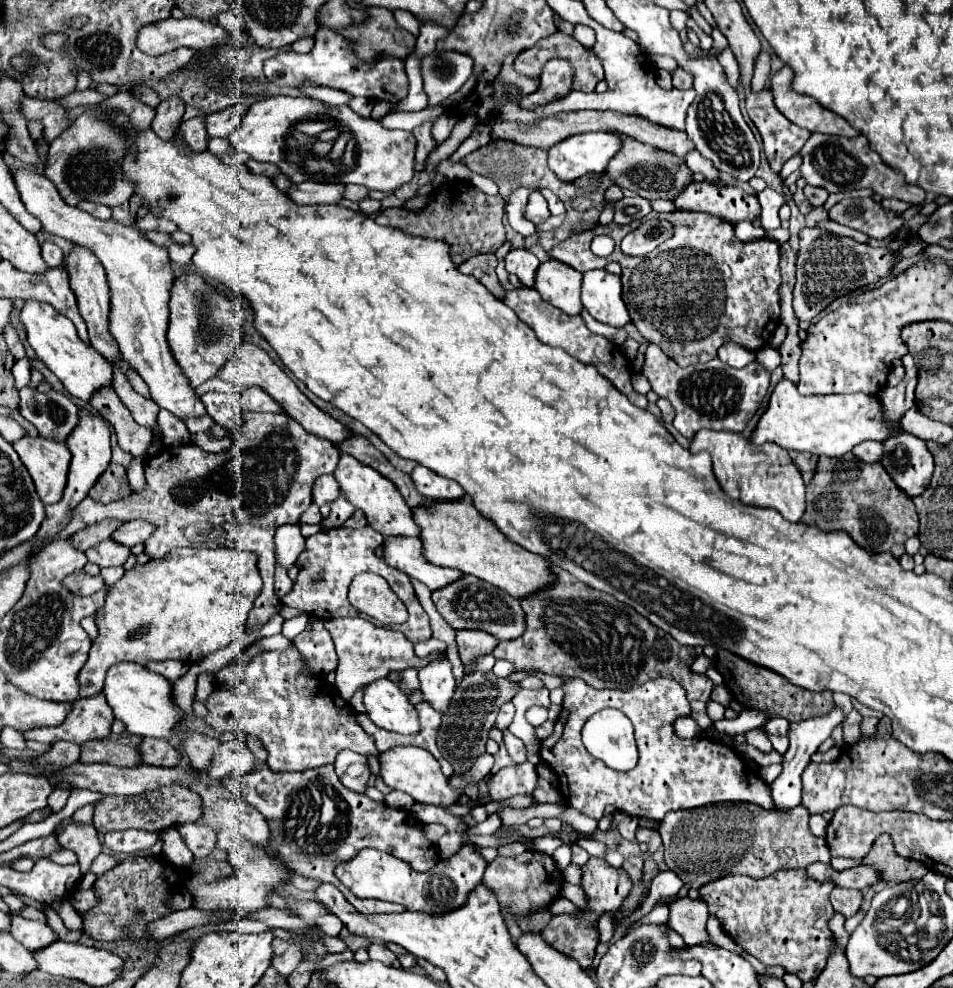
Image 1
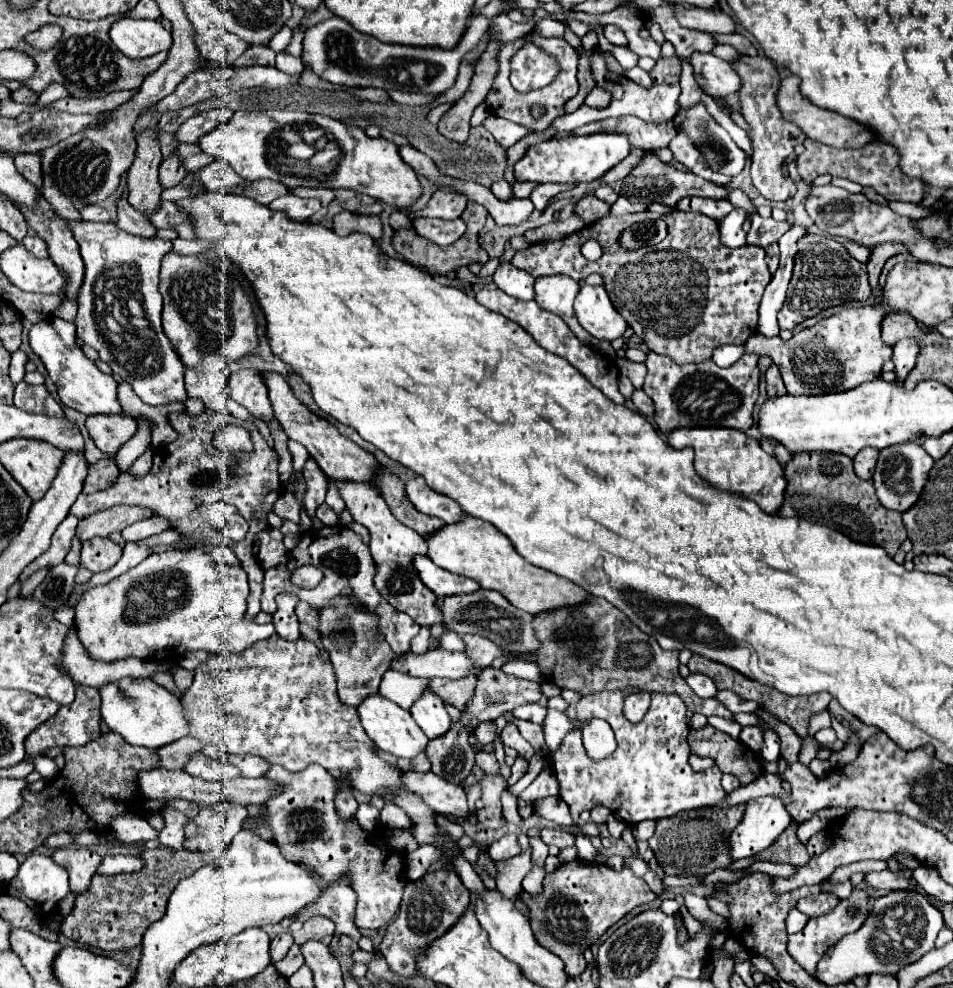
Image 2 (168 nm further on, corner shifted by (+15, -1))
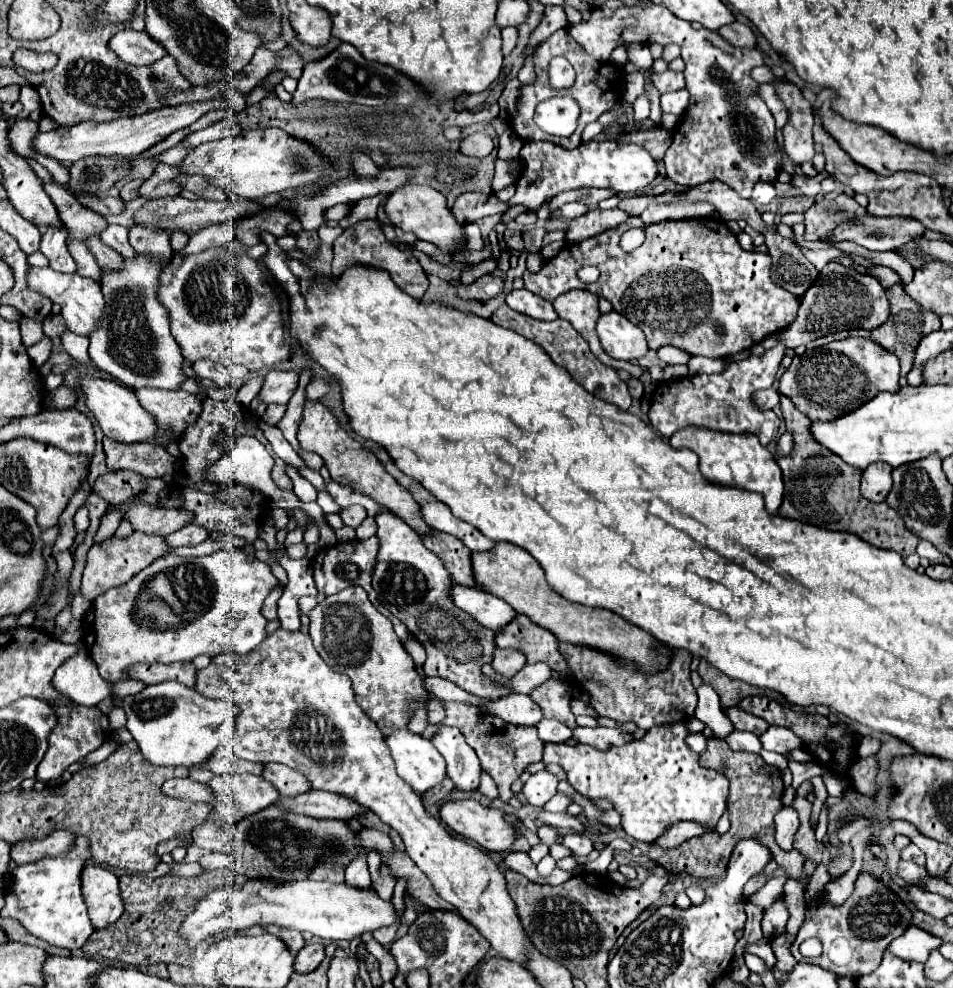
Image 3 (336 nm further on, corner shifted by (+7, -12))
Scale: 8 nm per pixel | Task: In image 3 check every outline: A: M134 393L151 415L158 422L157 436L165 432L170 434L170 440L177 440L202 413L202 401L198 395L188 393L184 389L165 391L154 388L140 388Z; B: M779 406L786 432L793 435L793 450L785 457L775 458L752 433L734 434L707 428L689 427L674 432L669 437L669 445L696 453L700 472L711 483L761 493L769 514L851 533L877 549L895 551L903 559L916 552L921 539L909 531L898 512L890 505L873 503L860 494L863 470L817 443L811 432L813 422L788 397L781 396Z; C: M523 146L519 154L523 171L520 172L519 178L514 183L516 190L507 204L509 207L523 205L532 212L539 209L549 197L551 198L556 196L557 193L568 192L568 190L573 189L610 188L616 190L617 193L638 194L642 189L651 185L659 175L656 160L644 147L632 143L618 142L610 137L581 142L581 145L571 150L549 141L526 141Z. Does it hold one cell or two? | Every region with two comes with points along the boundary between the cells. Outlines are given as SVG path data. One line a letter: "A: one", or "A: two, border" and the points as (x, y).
A: one
B: two, border (777, 458), (776, 462), (783, 480), (782, 499), (777, 513)
C: one

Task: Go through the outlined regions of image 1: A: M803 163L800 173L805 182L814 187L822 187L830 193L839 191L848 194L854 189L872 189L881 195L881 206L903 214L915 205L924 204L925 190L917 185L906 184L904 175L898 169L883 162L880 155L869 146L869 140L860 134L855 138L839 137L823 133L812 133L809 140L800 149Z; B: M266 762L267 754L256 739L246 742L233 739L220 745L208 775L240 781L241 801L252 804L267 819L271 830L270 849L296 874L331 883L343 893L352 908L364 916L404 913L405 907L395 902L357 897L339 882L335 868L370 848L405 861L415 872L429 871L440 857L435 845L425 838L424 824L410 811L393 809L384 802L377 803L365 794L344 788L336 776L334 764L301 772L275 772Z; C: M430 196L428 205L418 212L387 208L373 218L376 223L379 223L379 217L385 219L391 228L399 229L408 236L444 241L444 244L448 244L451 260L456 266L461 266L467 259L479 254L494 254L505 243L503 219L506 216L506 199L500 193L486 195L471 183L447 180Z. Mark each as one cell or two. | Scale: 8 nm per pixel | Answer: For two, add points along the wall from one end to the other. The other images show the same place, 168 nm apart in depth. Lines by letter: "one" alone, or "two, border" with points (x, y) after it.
A: two, border (883, 198), (899, 198), (910, 202), (913, 206)
B: two, border (246, 742), (257, 759), (257, 765), (252, 772), (239, 780)
C: one

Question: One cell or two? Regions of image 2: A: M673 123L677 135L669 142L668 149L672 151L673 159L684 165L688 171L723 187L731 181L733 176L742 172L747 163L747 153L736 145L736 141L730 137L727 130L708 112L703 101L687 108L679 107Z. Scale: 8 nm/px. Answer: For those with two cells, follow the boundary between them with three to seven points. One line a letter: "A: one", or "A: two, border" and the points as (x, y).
A: two, border (677, 133), (684, 134), (695, 145), (695, 148), (712, 169), (731, 177)

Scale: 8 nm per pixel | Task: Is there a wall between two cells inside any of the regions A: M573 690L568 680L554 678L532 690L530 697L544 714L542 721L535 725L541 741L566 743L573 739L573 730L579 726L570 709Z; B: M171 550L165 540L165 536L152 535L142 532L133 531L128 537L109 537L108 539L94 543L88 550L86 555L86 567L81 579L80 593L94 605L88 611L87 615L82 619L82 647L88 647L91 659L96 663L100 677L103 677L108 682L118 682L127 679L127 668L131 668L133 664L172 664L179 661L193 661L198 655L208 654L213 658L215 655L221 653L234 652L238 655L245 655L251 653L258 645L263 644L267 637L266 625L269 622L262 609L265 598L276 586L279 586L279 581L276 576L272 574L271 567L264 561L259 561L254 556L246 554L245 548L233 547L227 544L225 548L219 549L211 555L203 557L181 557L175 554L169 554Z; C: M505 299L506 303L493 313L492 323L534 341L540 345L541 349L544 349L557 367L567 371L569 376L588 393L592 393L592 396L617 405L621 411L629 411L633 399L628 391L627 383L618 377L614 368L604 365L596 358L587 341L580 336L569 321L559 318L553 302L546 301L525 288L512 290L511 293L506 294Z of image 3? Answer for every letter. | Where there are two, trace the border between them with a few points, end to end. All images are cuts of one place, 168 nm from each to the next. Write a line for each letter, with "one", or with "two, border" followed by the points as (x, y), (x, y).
A: two, border (544, 718), (559, 720), (572, 730)
B: two, border (168, 554), (166, 553), (155, 558), (126, 582), (101, 593), (93, 602)
C: two, border (505, 304), (523, 314), (540, 320), (558, 318)

